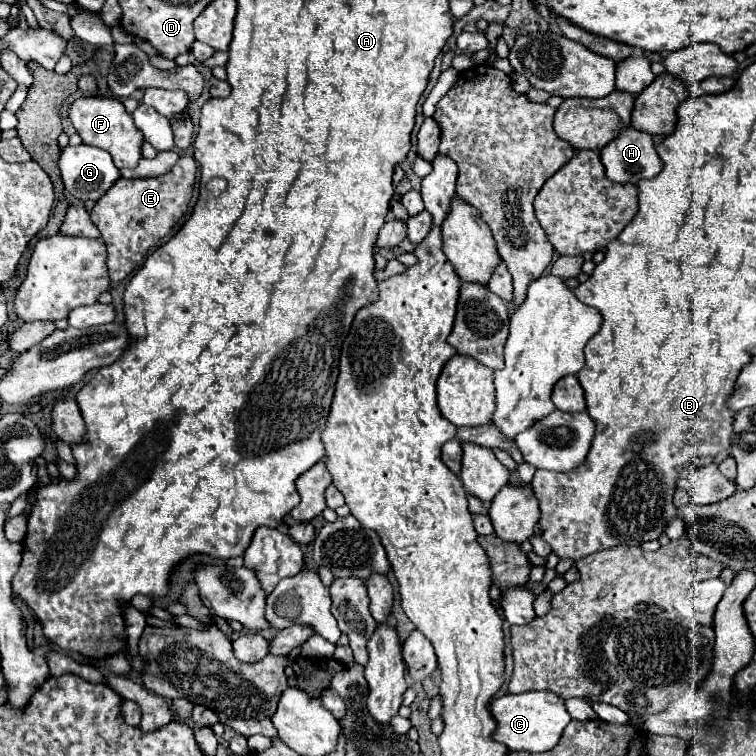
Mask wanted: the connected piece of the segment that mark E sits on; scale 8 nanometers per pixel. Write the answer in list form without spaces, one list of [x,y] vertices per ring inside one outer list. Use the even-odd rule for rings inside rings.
[[[183,154],[173,170],[157,178],[119,178],[107,194],[91,210],[91,218],[101,232],[101,240],[107,246],[109,276],[119,282],[129,276],[147,256],[147,250],[157,246],[173,226],[185,216],[189,200],[193,196],[197,162],[193,156]]]

